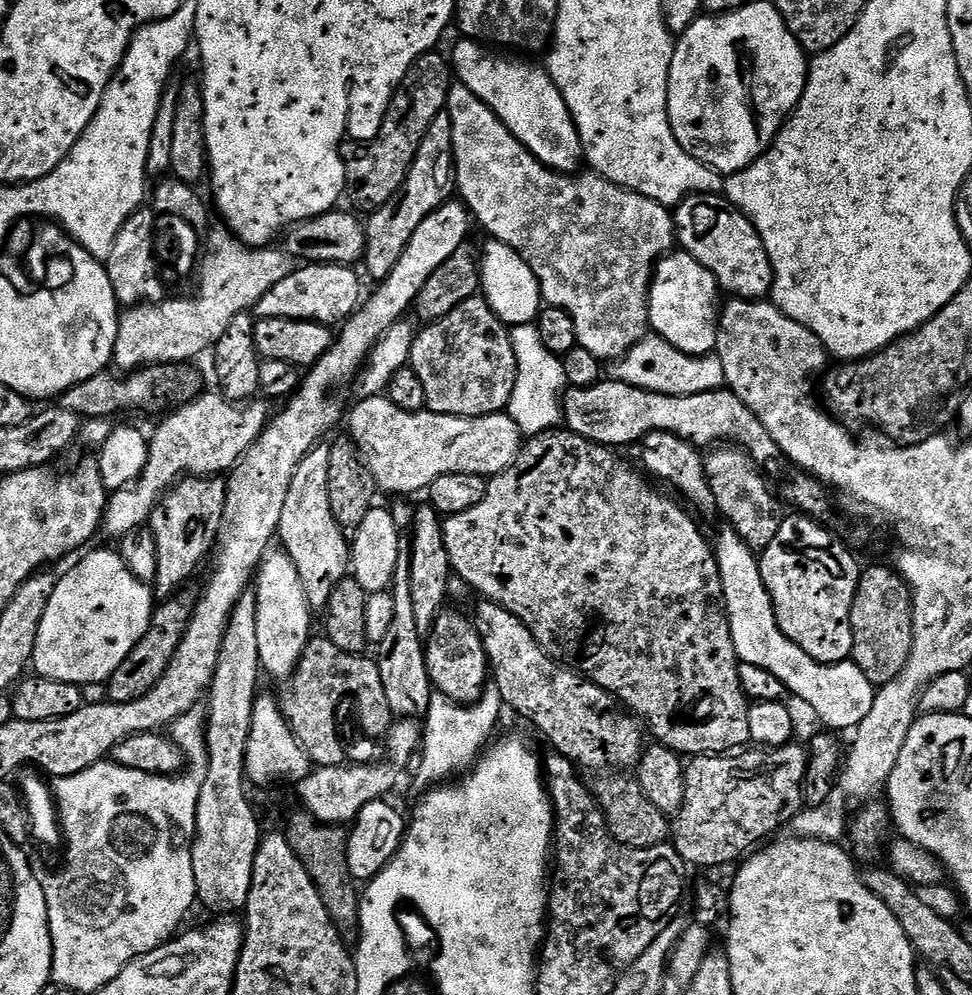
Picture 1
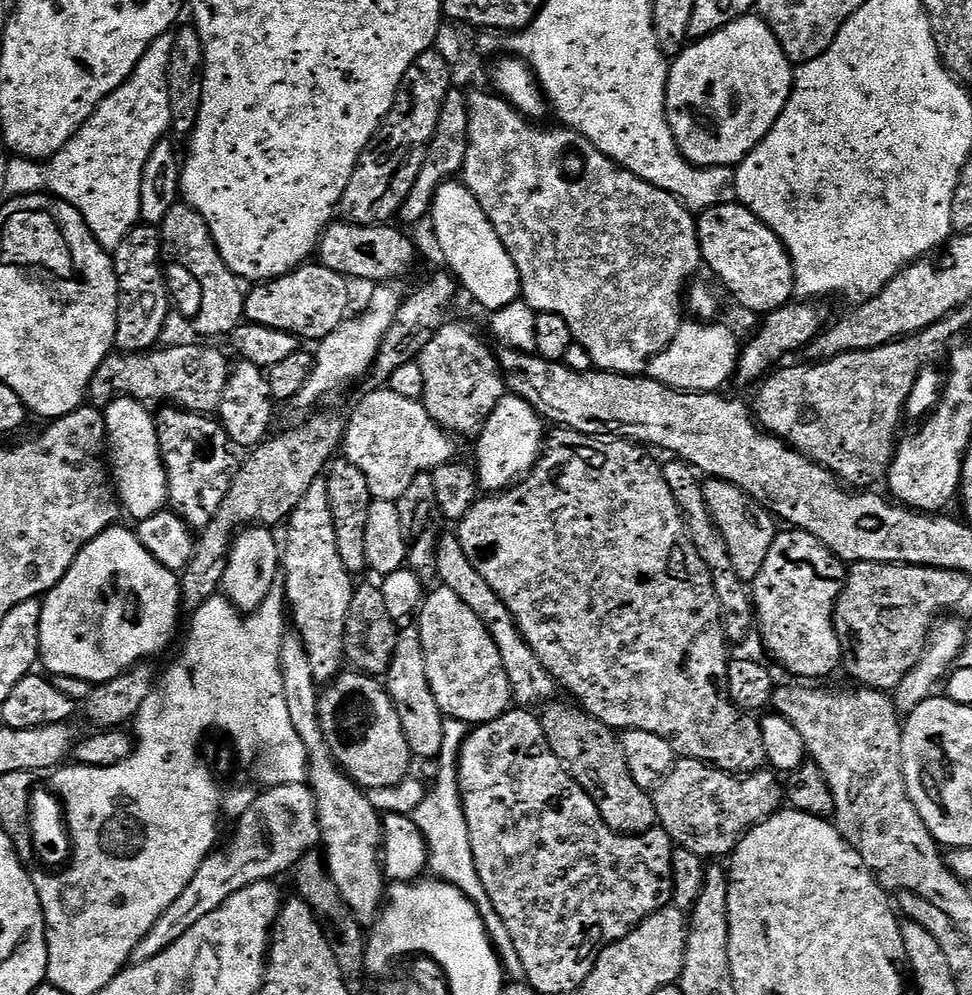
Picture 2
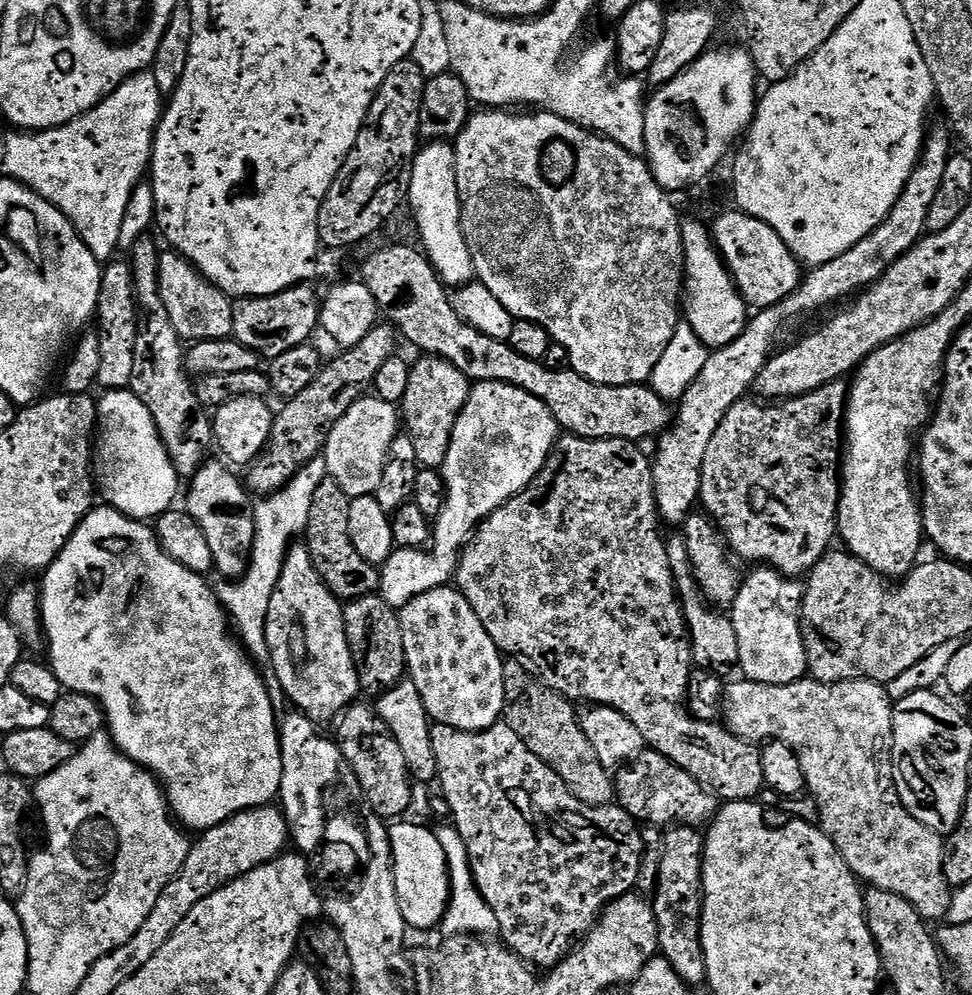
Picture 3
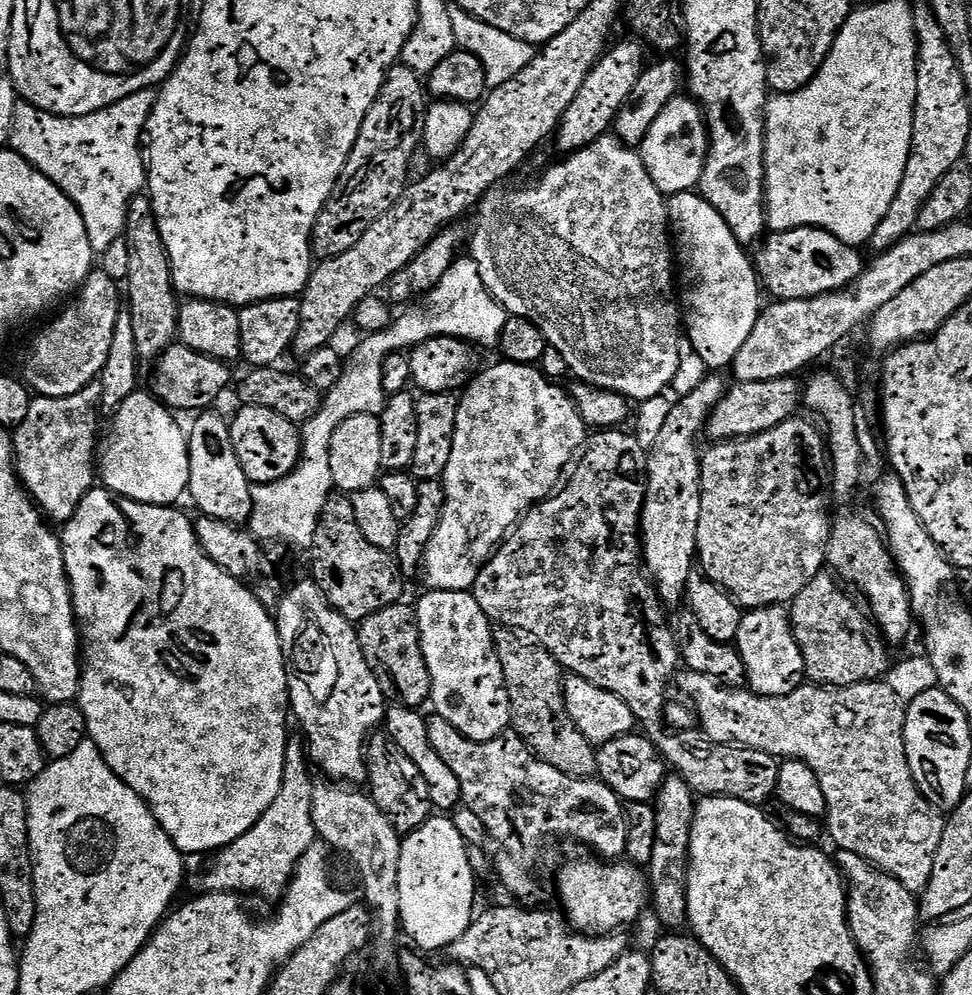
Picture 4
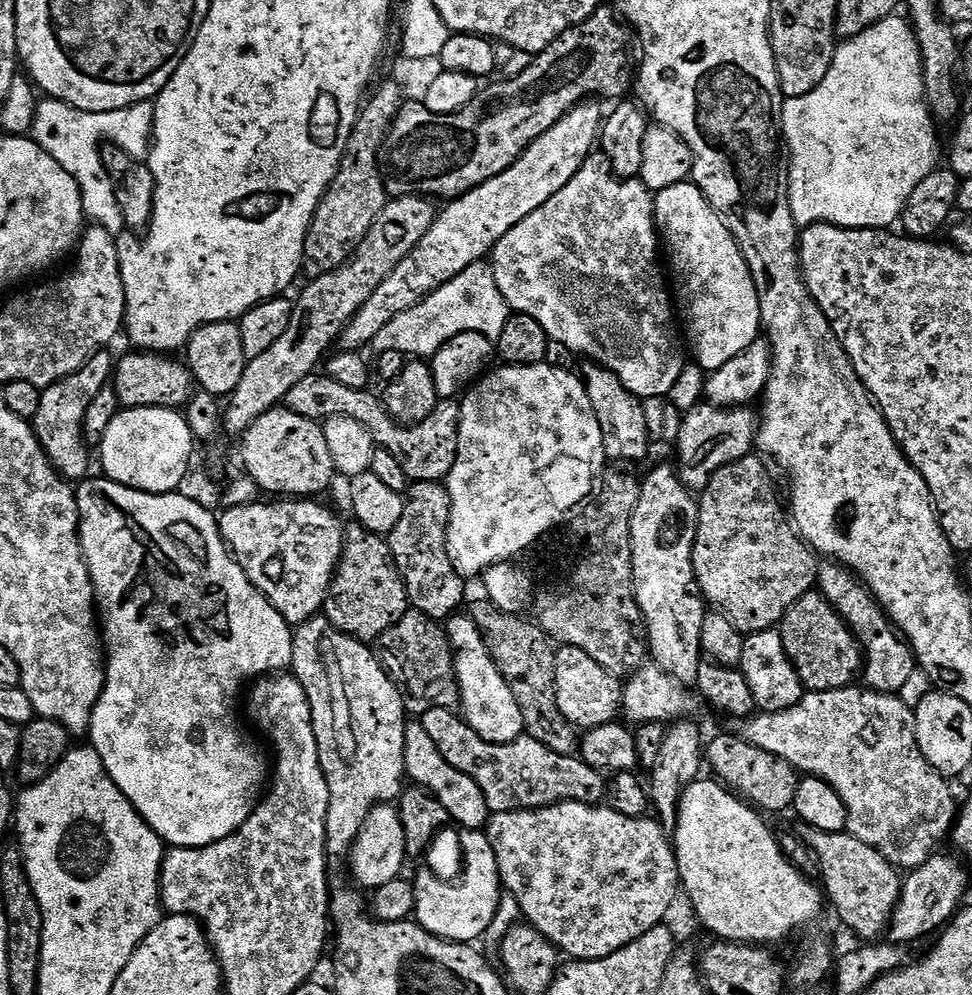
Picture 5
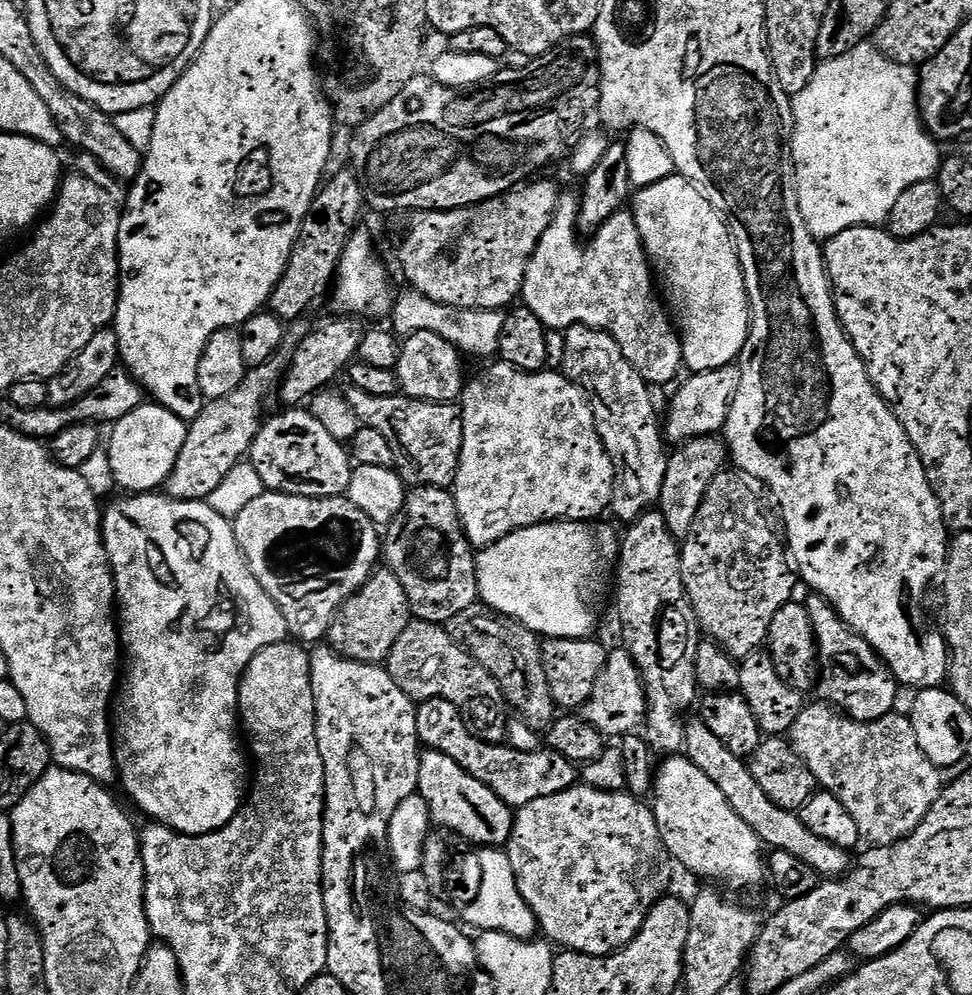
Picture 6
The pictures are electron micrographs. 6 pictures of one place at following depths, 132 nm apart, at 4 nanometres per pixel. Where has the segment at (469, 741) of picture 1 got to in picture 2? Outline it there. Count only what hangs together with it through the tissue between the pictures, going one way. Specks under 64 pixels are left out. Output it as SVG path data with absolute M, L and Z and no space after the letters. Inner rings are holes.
M460 720L444 721L444 737L442 750L438 757L440 769L436 772L436 785L424 796L424 801L410 812L413 822L424 836L424 843L428 845L430 868L445 884L452 884L462 895L467 896L473 904L479 906L480 917L484 920L484 927L488 929L492 943L504 965L505 973L517 971L516 951L514 942L510 942L510 934L504 929L504 921L487 901L488 895L478 878L478 870L474 866L474 854L470 850L470 834L468 823L464 818L464 807L460 801L460 782L456 778L460 748L464 744L464 737L470 731L469 725Z

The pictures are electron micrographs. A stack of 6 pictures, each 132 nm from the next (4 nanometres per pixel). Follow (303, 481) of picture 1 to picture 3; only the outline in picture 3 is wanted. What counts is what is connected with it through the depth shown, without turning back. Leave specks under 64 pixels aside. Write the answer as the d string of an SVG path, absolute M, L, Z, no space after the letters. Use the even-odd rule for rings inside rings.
M293 547L284 561L278 586L271 589L269 621L266 625L266 644L272 648L272 660L284 692L297 704L301 713L317 722L335 721L357 699L362 684L358 660L352 657L354 645L348 634L346 608L339 596L324 582L319 567L307 547Z

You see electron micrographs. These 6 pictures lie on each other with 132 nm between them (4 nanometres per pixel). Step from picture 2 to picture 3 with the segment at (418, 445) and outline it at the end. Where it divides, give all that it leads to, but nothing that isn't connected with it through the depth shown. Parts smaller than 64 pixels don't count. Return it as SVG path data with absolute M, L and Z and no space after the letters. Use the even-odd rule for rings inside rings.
M366 394L330 430L325 445L324 459L328 463L328 475L340 483L350 498L371 496L380 488L388 457L392 455L392 443L402 428L402 416L397 405ZM397 412L397 413L396 413ZM400 428L400 429L399 429Z

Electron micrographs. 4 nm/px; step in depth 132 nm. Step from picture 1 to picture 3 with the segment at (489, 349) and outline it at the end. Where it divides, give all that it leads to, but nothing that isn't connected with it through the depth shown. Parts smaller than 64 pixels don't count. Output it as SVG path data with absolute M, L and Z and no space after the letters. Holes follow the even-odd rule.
M421 355L420 361L414 366L414 374L410 374L410 386L406 386L402 401L402 412L407 427L408 424L412 427L410 430L416 441L421 465L443 465L450 450L454 428L472 393L472 386L473 381L450 361L441 356Z

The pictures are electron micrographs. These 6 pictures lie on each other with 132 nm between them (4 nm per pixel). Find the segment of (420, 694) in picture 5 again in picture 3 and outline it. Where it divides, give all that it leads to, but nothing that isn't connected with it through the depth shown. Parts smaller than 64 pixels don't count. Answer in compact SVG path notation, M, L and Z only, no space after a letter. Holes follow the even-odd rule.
M373 594L371 596L359 596L351 601L346 608L346 623L348 634L353 645L364 651L362 656L362 668L366 673L366 680L377 684L380 690L387 690L401 683L405 679L404 667L408 664L409 641L406 638L406 624L401 613L389 606L383 596Z

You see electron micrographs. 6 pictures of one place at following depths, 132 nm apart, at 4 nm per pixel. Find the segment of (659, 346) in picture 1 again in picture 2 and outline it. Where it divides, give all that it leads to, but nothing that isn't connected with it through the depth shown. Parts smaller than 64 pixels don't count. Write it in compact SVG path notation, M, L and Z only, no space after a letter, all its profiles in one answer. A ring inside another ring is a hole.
M690 322L681 323L679 332L670 345L651 360L646 369L647 375L683 392L719 391L719 387L735 375L740 341L738 342L733 330L720 324L721 322Z

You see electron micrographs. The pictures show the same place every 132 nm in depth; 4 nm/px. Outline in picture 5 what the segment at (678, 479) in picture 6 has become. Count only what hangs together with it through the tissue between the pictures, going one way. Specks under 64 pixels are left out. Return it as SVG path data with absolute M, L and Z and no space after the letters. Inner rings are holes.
M701 403L691 411L685 411L676 436L676 460L674 467L680 481L689 490L702 490L710 478L727 464L733 464L749 455L758 440L758 416L748 406L718 408L714 404Z

